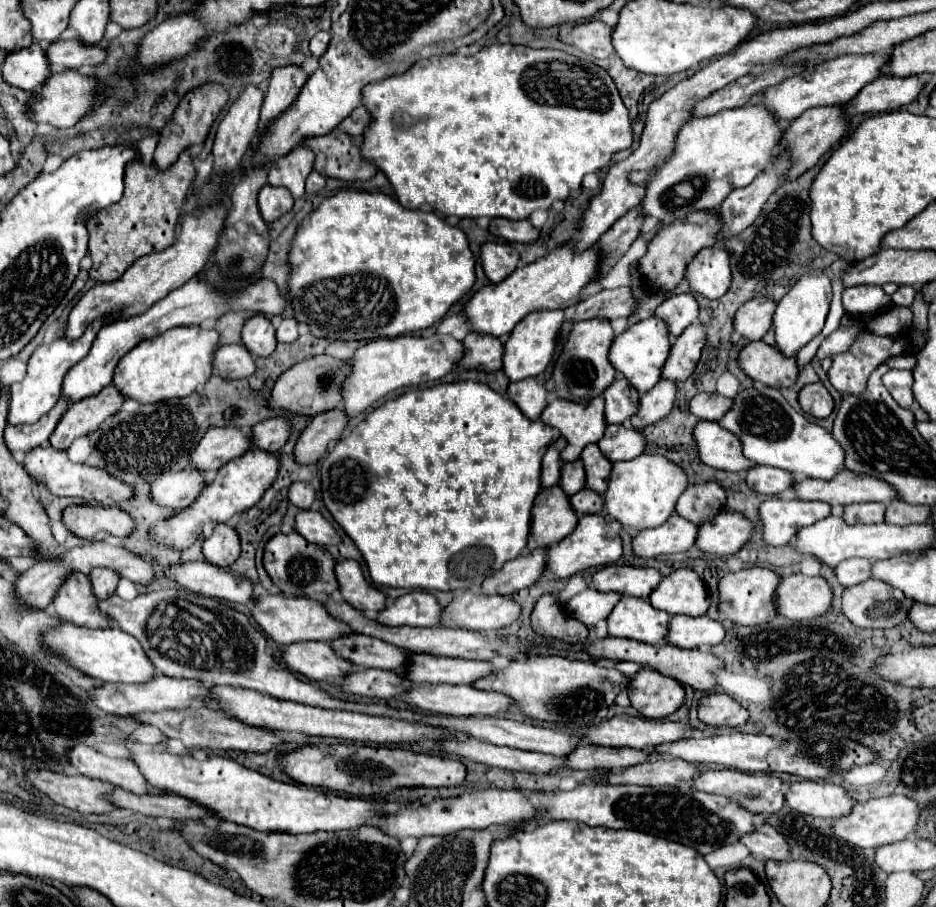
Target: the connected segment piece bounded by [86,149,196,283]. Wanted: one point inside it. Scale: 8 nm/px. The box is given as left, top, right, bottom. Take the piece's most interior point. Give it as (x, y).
(144, 222)

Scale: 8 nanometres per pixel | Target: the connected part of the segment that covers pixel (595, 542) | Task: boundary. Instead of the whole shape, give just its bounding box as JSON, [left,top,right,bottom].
[546,515,622,577]

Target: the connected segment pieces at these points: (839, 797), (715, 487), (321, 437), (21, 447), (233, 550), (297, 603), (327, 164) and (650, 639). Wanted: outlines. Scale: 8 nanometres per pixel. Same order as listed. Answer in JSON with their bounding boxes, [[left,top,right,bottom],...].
[[784,781,856,819],[676,483,726,525],[294,409,350,465],[6,395,70,453],[204,523,240,567],[252,595,354,647],[302,105,376,181],[608,595,670,645]]

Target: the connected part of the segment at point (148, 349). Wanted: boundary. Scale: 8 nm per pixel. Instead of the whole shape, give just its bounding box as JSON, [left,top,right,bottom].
[114,325,220,403]

